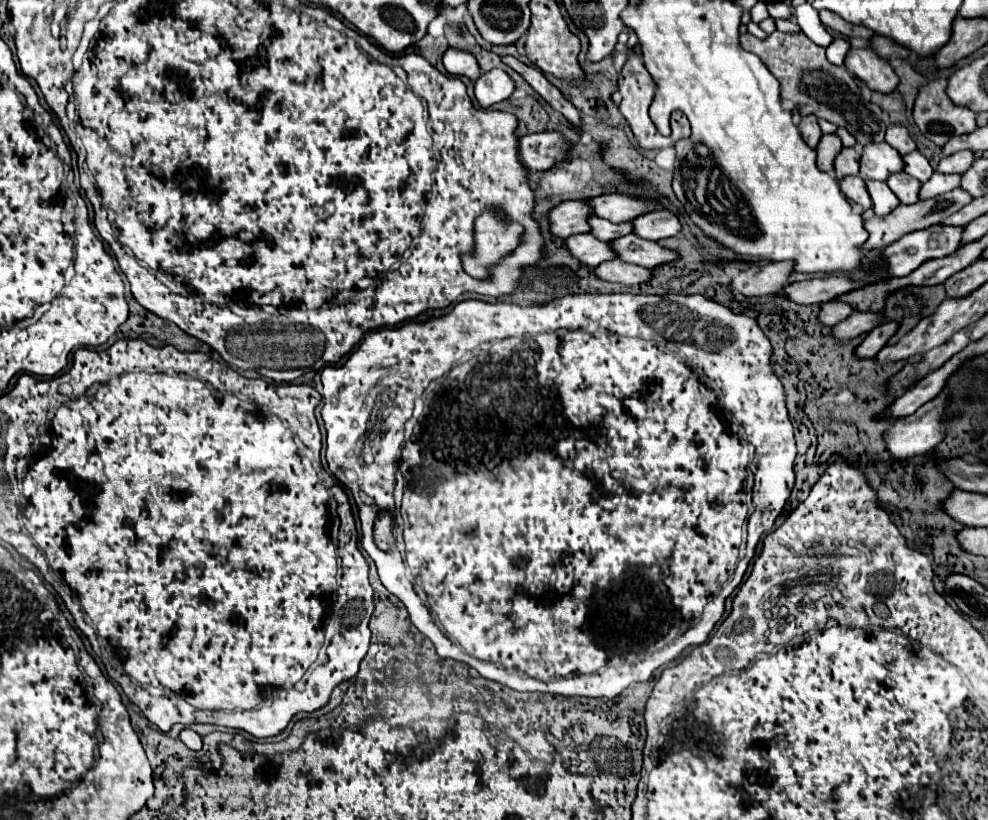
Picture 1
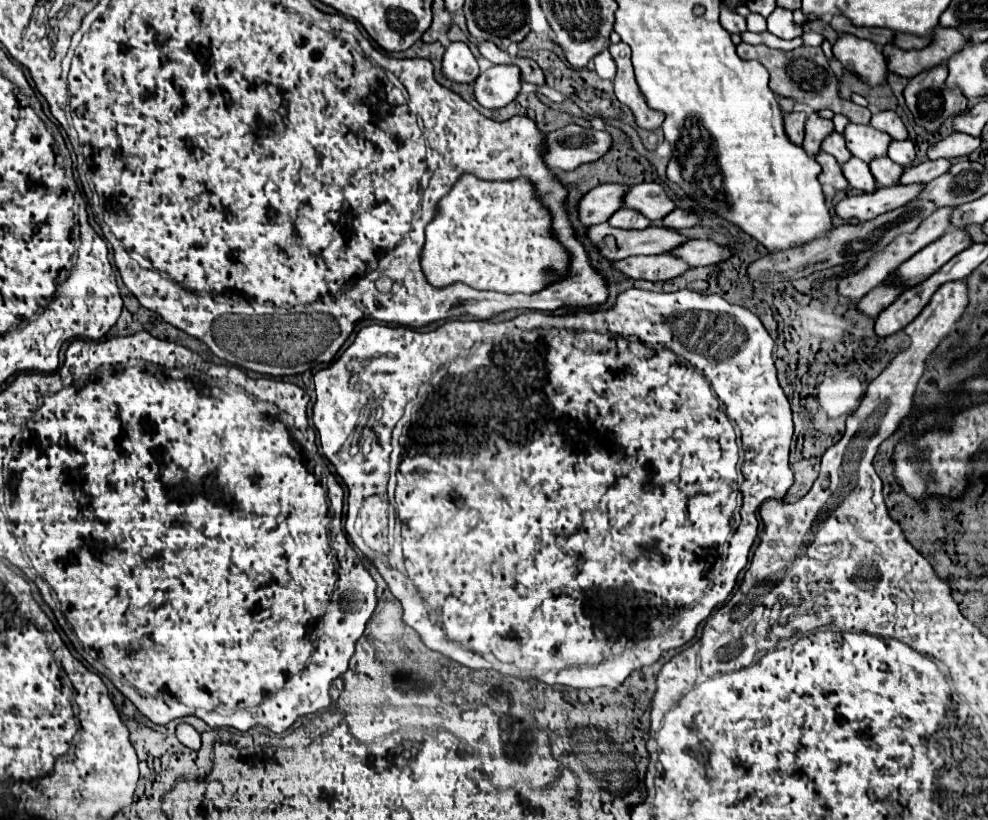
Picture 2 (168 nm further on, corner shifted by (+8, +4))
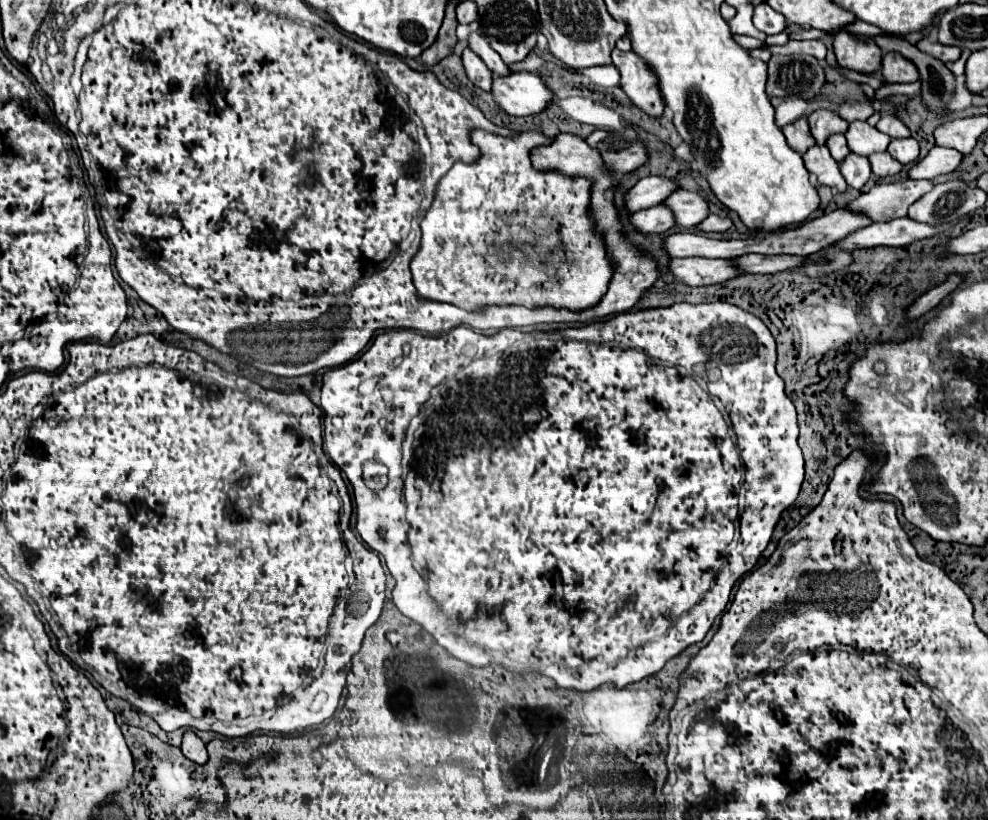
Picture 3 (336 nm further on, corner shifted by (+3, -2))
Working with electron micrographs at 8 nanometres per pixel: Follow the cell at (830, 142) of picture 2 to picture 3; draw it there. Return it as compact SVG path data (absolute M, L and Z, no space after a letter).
M836 134L836 136L830 136L828 138L828 142L826 142L826 146L830 148L830 154L832 154L832 158L836 160L836 162L842 162L848 154L850 154L850 150L848 150L848 144L846 144L846 138L844 138L844 134Z

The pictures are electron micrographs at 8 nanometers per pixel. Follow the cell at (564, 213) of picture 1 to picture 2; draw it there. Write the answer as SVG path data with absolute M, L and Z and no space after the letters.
M603 184L587 192L579 204L579 218L583 224L593 226L607 222L611 214L615 214L623 206L623 198L627 196L629 186L625 184Z

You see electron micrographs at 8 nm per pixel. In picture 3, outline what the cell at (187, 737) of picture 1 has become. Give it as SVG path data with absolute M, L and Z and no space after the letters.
M186 730L184 732L184 738L182 738L182 752L186 758L190 758L192 762L196 764L206 764L208 760L208 752L206 752L206 744L192 732L192 730Z

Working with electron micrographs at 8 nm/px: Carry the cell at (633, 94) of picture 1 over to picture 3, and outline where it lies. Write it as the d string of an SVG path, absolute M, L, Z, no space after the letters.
M612 52L614 66L622 74L620 86L626 92L626 96L648 116L660 118L664 114L664 102L656 84L656 76L648 66L634 54L634 52Z

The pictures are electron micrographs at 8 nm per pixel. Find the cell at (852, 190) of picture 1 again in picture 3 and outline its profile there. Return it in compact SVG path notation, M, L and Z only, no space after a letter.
M812 146L804 154L804 164L812 174L816 174L822 186L830 186L838 192L844 192L848 188L846 180L838 170L838 162L830 156L830 150L826 146Z

